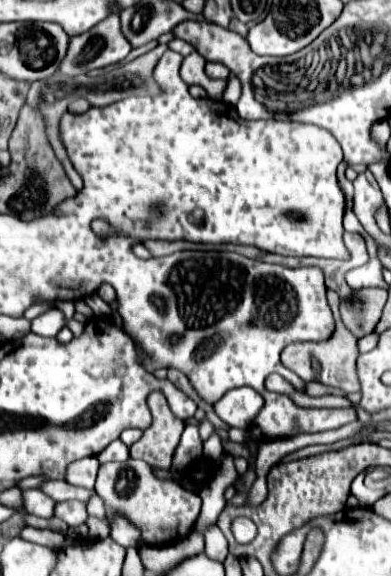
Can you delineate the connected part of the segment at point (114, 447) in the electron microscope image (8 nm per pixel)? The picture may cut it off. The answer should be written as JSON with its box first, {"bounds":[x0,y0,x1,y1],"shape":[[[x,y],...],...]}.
{"bounds":[97,439,130,463],"shape":[[[119,439],[113,441],[109,447],[105,447],[97,459],[99,463],[109,463],[109,461],[127,461],[127,457],[130,457],[129,447],[125,443],[121,443]]]}

